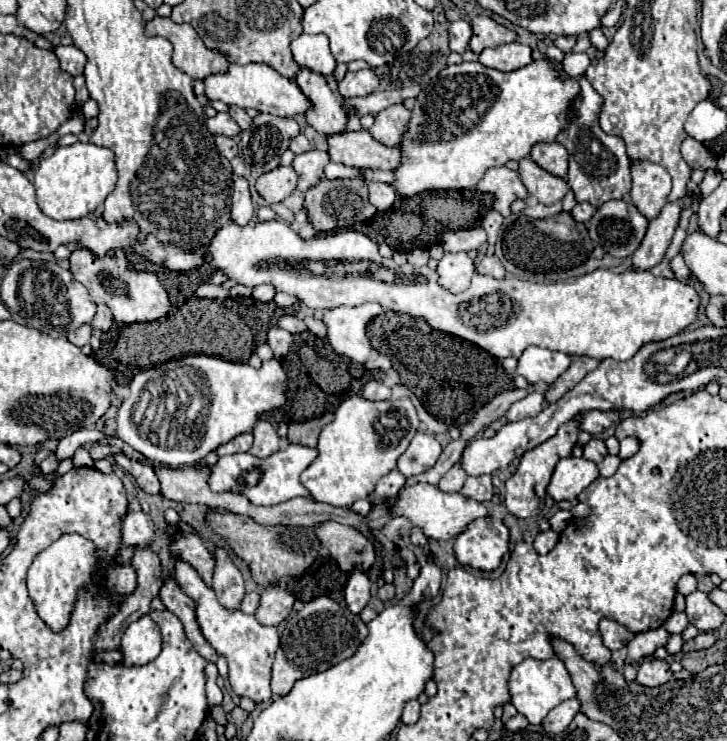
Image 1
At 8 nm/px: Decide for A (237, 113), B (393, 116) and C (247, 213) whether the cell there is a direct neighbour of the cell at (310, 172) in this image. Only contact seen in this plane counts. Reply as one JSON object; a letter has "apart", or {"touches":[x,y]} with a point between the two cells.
{"A":"apart","B":"apart","C":"apart"}

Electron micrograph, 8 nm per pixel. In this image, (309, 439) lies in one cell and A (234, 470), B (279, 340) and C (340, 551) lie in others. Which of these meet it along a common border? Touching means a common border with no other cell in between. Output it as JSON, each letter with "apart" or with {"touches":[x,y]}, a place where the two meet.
{"A":{"touches":[302,444]},"B":"apart","C":"apart"}

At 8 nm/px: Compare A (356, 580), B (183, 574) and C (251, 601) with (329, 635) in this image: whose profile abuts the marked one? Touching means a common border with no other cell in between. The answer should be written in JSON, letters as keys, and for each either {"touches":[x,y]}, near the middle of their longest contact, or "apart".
{"A":{"touches":[352,611]},"B":{"touches":[272,664]},"C":"apart"}

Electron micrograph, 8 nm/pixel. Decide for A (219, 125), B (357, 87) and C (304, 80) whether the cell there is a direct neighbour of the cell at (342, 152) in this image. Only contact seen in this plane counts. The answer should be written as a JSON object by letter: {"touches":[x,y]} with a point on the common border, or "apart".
{"A":"apart","B":"apart","C":{"touches":[337,133]}}

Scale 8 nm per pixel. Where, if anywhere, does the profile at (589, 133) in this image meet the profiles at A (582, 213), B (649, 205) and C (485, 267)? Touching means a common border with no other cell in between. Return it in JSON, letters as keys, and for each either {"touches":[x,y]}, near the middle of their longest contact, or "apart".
{"A":{"touches":[589,203]},"B":{"touches":[631,180]},"C":"apart"}

